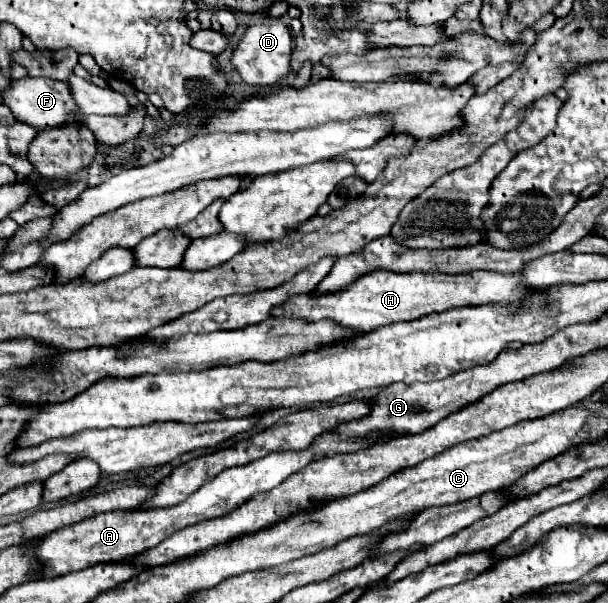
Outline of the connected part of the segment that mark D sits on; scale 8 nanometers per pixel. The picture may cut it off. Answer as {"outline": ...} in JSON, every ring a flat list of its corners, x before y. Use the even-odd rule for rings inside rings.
{"outline":[[254,20,234,48,232,64,248,86,270,88,280,84,290,74,290,52,292,52,292,34,282,20]]}

